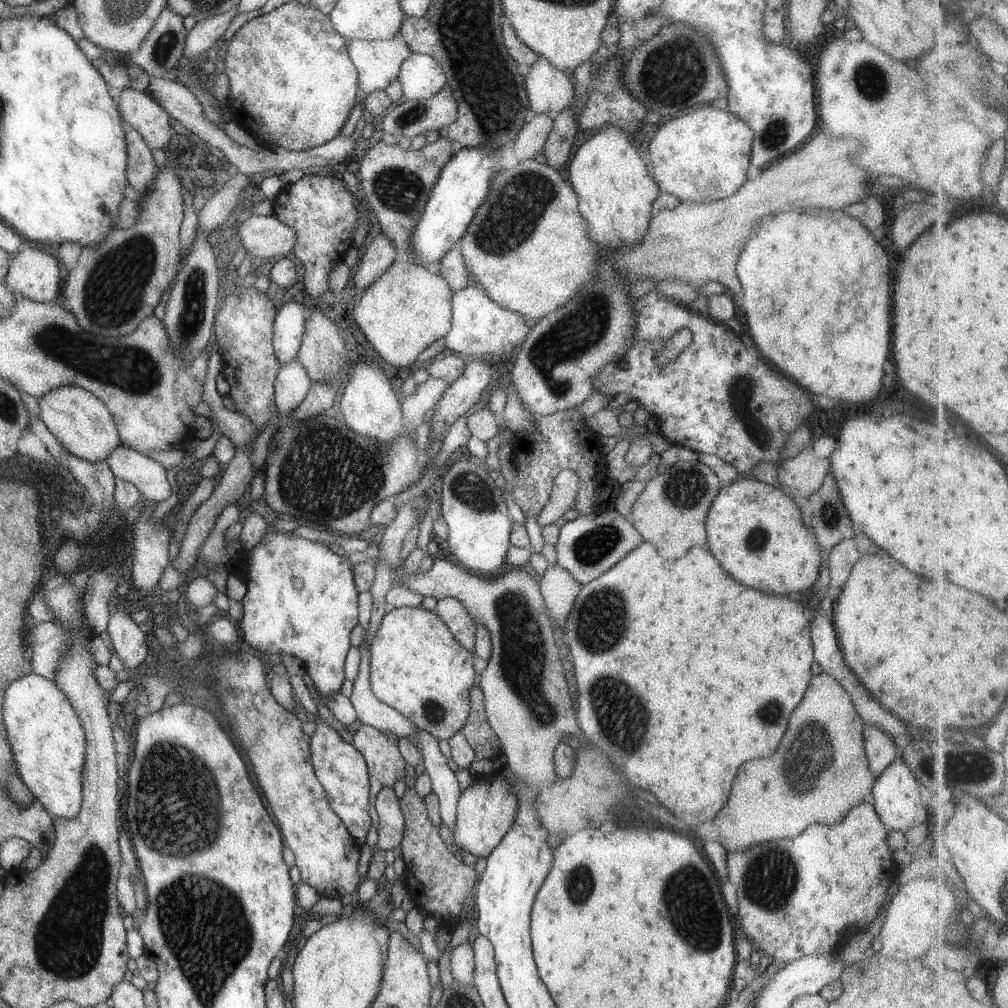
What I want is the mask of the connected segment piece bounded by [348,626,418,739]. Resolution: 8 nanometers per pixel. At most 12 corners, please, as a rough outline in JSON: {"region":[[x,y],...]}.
{"region":[[358,645],[360,663],[348,698],[363,725],[415,739],[418,728],[377,700],[369,686],[369,653]]}

